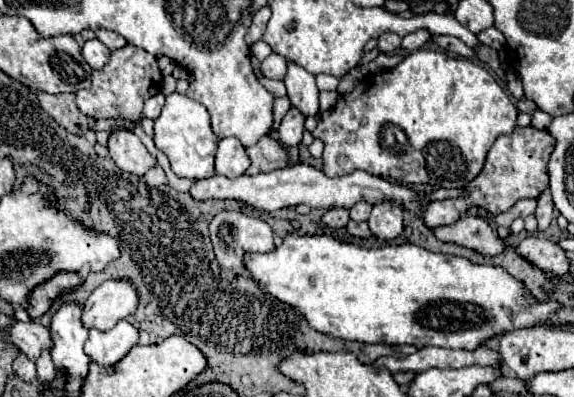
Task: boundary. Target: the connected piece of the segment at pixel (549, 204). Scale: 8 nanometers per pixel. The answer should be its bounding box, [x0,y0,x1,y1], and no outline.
[537,189,553,231]

